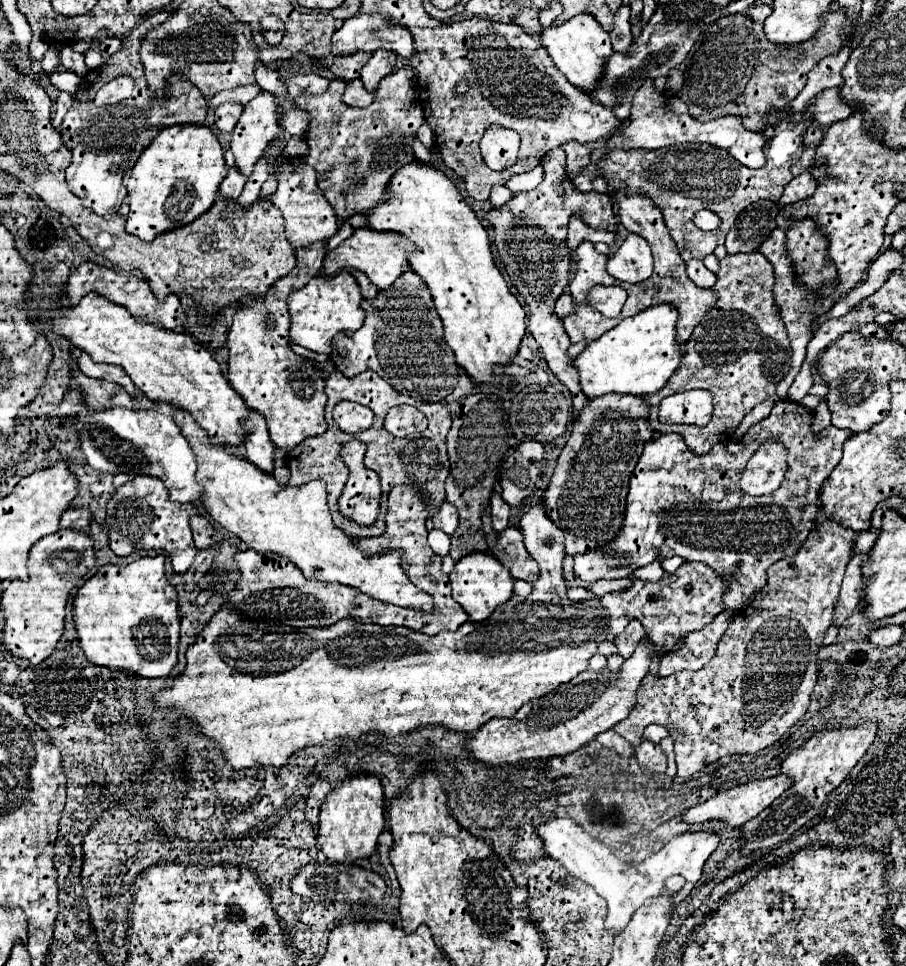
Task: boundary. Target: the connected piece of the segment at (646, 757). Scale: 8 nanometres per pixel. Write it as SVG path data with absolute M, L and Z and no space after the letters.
M643 740L641 746L635 750L635 758L643 770L649 770L651 774L663 774L667 768L667 758L661 752L661 748L649 740Z

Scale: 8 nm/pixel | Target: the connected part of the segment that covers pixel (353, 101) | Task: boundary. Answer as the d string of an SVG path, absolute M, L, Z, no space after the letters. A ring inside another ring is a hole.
M357 78L357 80L351 80L347 82L347 90L345 90L345 96L343 100L351 106L369 106L375 98L375 92L377 90L367 90L363 86L363 82Z

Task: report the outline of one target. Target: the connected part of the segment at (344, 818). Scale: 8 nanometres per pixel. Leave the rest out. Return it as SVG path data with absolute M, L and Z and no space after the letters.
M357 774L335 788L321 806L317 842L321 852L333 864L351 866L359 858L369 858L377 850L377 838L385 826L383 786L377 776Z

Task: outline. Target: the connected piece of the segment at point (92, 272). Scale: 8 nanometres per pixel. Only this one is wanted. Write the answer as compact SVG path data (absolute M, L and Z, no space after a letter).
M85 262L85 264L81 264L81 266L69 276L65 292L67 292L69 300L71 300L71 304L77 304L77 302L79 302L87 292L91 292L91 290L99 292L101 296L105 296L105 298L111 300L111 302L117 302L117 304L125 306L125 308L127 308L133 316L137 316L139 320L159 322L159 324L163 324L163 326L169 328L169 330L173 330L173 328L179 330L179 328L187 322L187 310L181 306L181 302L179 302L179 298L177 298L175 294L169 294L163 302L159 302L145 280L141 280L141 278L137 278L137 276L133 276L133 274L119 274L119 272L115 272L115 270L109 270L109 268L105 268L105 266L99 266L99 264L95 264L95 262Z

